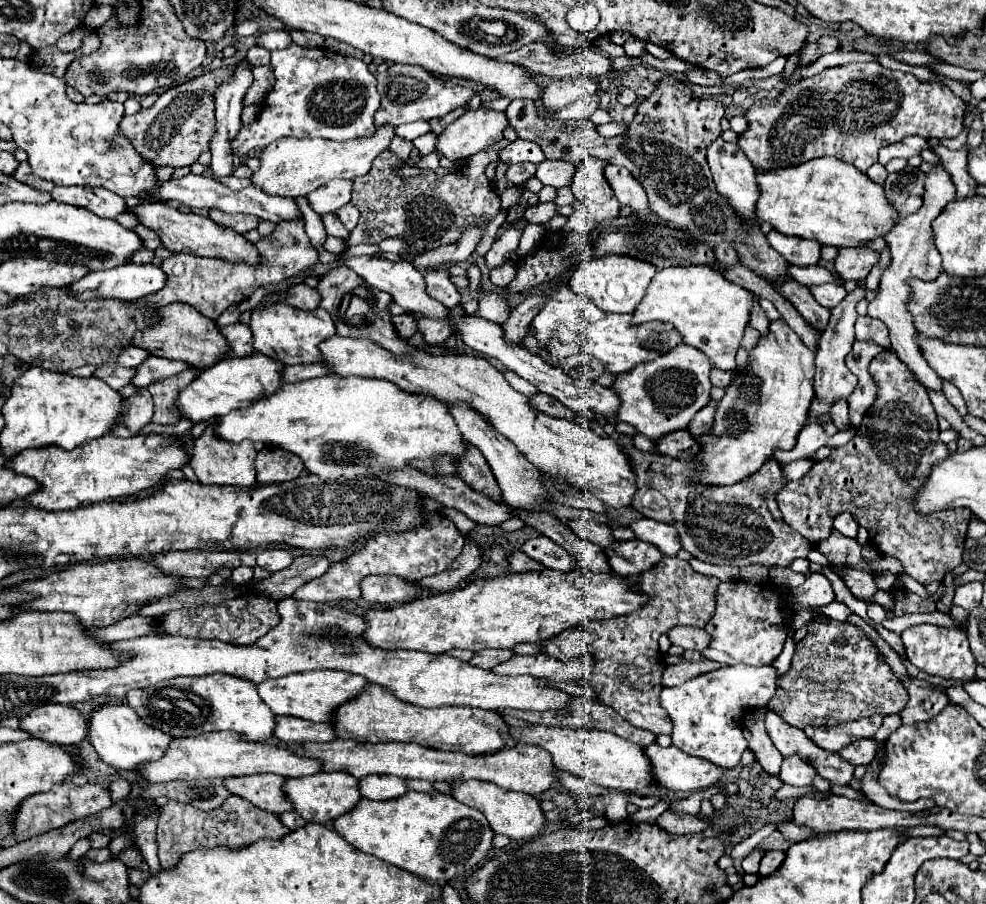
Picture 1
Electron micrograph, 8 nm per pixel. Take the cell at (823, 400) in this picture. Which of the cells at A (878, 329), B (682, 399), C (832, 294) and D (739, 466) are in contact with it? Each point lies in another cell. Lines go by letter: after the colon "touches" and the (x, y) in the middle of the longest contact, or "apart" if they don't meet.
A: touches (854, 327)
B: apart
C: touches (840, 302)
D: touches (812, 387)

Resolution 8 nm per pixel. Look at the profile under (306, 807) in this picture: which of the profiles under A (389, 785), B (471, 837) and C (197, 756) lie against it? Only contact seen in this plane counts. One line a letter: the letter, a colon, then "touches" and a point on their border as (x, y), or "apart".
A: touches (359, 789)
B: touches (348, 810)
C: touches (305, 775)

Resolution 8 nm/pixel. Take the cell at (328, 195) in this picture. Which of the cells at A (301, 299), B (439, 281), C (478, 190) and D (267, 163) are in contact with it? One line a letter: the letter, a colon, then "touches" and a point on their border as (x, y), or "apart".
A: apart
B: apart
C: touches (351, 190)
D: touches (327, 181)

